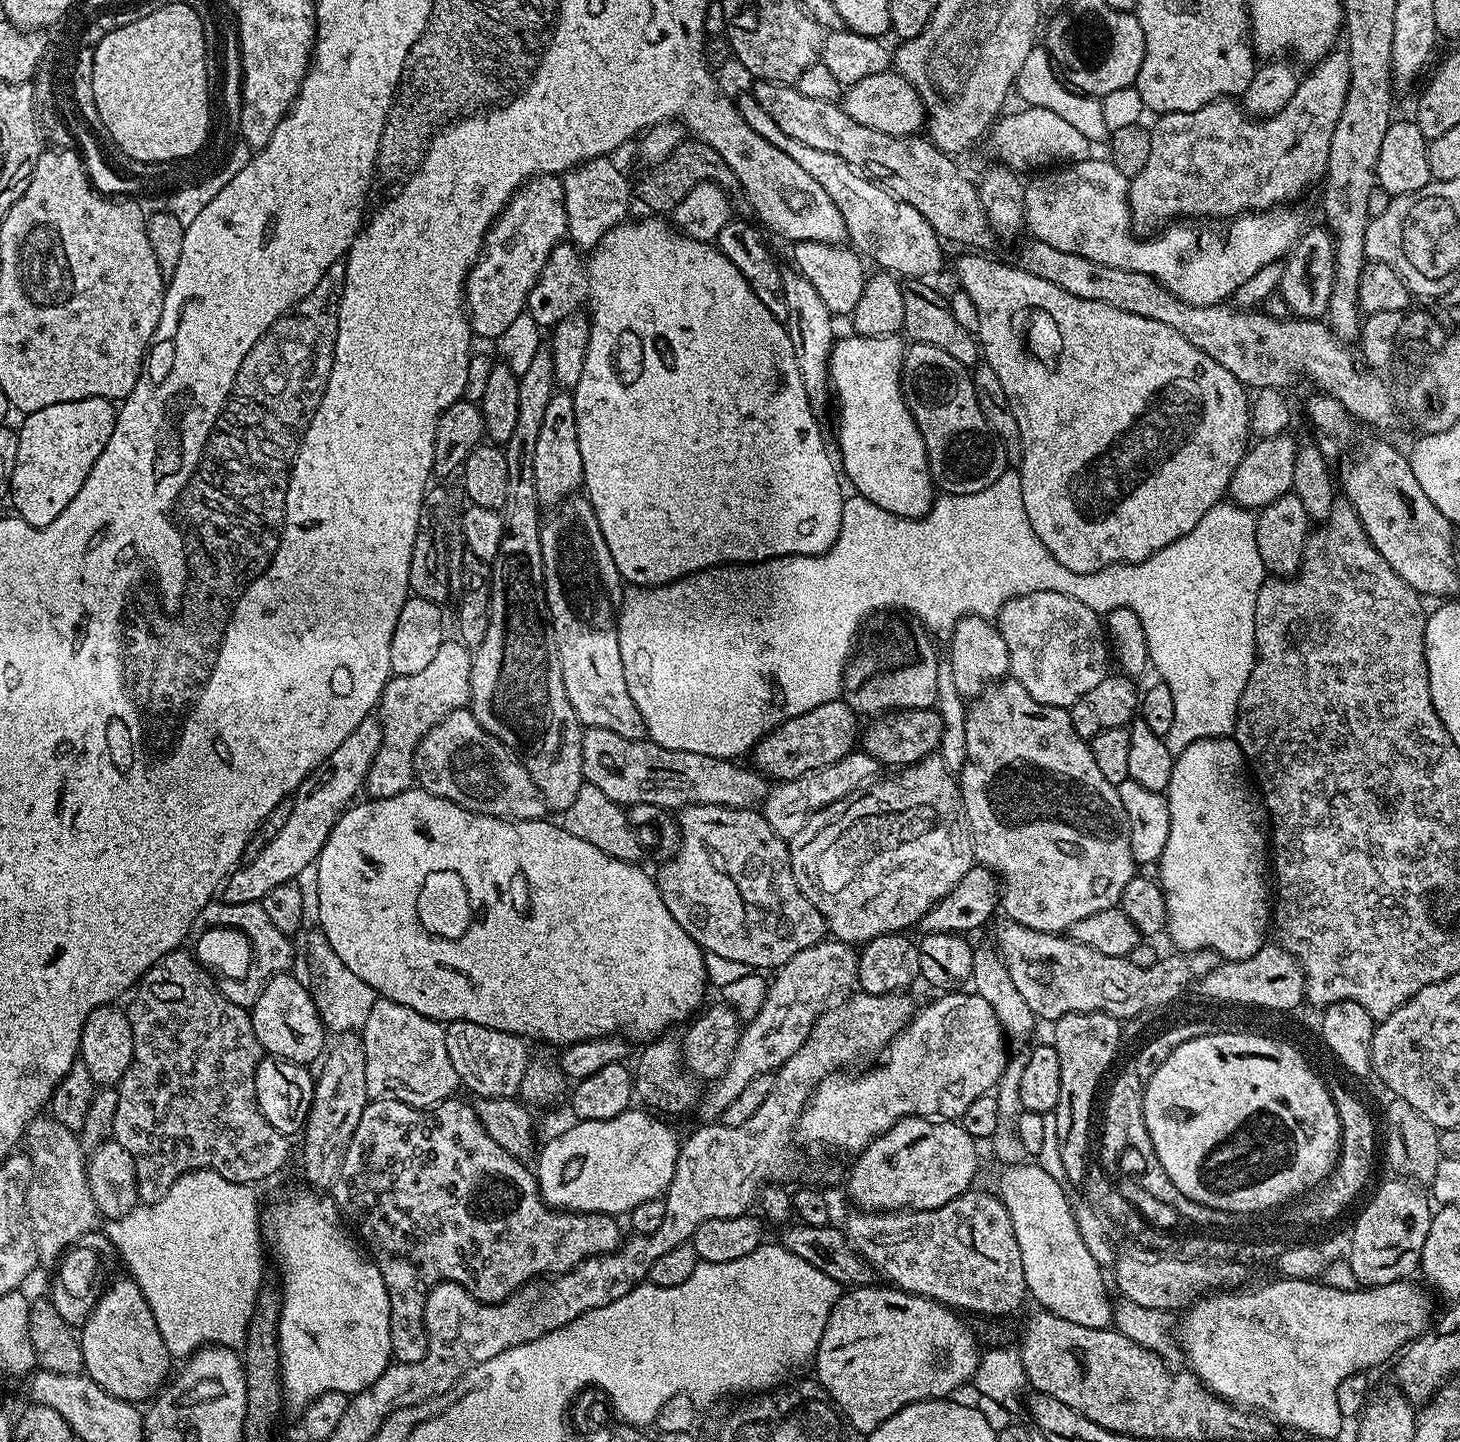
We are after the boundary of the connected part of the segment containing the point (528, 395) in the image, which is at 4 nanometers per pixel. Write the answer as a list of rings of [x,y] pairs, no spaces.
[[[541,346],[526,372],[518,376],[518,423],[514,426],[514,434],[510,434],[510,438],[502,446],[506,458],[506,502],[502,509],[504,533],[496,559],[490,564],[492,600],[488,603],[486,638],[482,646],[475,649],[472,657],[470,711],[482,726],[482,730],[498,738],[498,742],[506,745],[520,759],[534,786],[538,786],[545,805],[551,811],[553,808],[558,814],[564,814],[577,797],[579,788],[586,782],[582,770],[584,728],[576,717],[574,706],[570,706],[570,698],[562,682],[562,666],[558,662],[552,619],[548,617],[540,541],[542,505],[538,498],[538,486],[534,482],[534,450],[538,446],[538,433],[542,430],[542,417],[546,415],[546,406],[550,406],[550,398],[557,388],[552,349]]]

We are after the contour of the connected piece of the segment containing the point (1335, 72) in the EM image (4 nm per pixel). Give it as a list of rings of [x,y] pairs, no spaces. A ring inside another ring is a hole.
[[[1333,50],[1328,53],[1327,56],[1324,57],[1323,60],[1320,61],[1319,64],[1315,65],[1311,69],[1312,72],[1307,77],[1306,75],[1301,79],[1300,85],[1296,88],[1296,93],[1294,94],[1294,98],[1290,98],[1290,102],[1286,102],[1286,106],[1282,106],[1282,110],[1278,114],[1274,114],[1273,116],[1265,116],[1263,118],[1253,118],[1248,115],[1247,112],[1244,111],[1243,107],[1235,99],[1225,98],[1223,100],[1215,100],[1212,104],[1207,104],[1206,106],[1202,106],[1198,110],[1194,110],[1193,112],[1165,112],[1163,115],[1159,117],[1160,120],[1156,124],[1156,128],[1153,127],[1151,129],[1152,137],[1150,138],[1150,158],[1146,161],[1146,166],[1142,166],[1142,170],[1136,176],[1131,177],[1130,183],[1128,185],[1128,203],[1133,211],[1133,213],[1140,214],[1140,211],[1149,212],[1152,216],[1176,216],[1172,218],[1180,218],[1184,216],[1224,216],[1223,218],[1235,218],[1245,212],[1251,212],[1253,210],[1271,210],[1277,206],[1284,206],[1289,203],[1288,199],[1296,200],[1300,195],[1303,194],[1304,191],[1307,190],[1308,187],[1311,186],[1312,183],[1319,181],[1321,177],[1325,175],[1328,171],[1328,155],[1330,154],[1330,142],[1334,138],[1334,130],[1338,126],[1338,118],[1342,114],[1342,110],[1344,109],[1344,103],[1346,102],[1346,96],[1348,94],[1348,87],[1350,86],[1350,74],[1352,71],[1350,70],[1350,66],[1348,65],[1348,53],[1344,50]]]

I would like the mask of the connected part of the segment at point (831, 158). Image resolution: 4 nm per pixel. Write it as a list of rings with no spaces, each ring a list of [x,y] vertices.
[[[748,94],[738,100],[738,109],[740,117],[746,122],[746,126],[750,126],[750,130],[754,130],[754,134],[766,138],[770,146],[778,146],[782,154],[790,154],[790,158],[794,158],[794,162],[798,162],[798,166],[802,166],[802,170],[806,170],[806,174],[810,174],[810,178],[814,178],[814,182],[818,182],[818,186],[826,190],[846,222],[851,247],[861,257],[869,261],[872,259],[877,264],[877,269],[900,278],[932,278],[945,267],[944,252],[940,249],[942,238],[936,233],[934,226],[930,226],[930,222],[926,222],[926,218],[922,218],[918,210],[914,210],[914,206],[902,202],[888,189],[881,188],[875,180],[858,174],[857,169],[838,158],[838,154],[814,150],[814,146],[794,142],[790,134],[782,134],[782,130],[778,130],[778,122],[774,122],[774,118],[770,118],[770,114],[762,110],[755,95]]]

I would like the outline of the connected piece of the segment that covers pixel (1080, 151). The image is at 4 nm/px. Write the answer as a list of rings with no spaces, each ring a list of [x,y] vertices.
[[[1024,106],[1021,109],[1021,112],[1012,112],[1009,116],[1001,115],[986,136],[993,154],[1000,159],[997,161],[1003,167],[1010,168],[1017,174],[1023,174],[1027,168],[1040,170],[1045,166],[1059,165],[1061,162],[1086,160],[1093,155],[1093,141],[1086,139],[1070,122],[1058,118],[1058,114],[1053,114],[1045,108],[1031,106]]]

